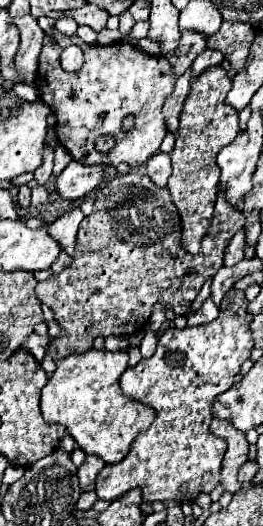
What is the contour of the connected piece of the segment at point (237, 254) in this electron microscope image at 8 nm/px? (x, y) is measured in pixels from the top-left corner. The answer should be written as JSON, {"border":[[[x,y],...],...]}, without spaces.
{"border":[[[241,230],[241,232],[237,232],[233,238],[231,238],[231,242],[229,242],[229,246],[227,246],[227,250],[225,250],[225,266],[235,266],[235,264],[239,264],[241,260],[243,260],[243,248],[245,248],[245,232]]]}

